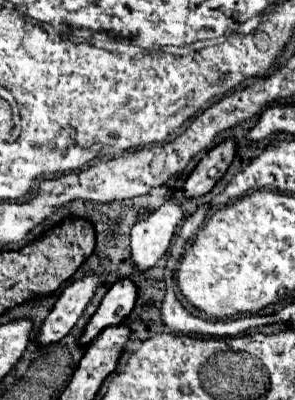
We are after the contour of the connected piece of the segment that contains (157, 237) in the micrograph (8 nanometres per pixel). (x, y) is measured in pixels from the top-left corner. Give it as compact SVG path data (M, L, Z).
M170 198L130 232L130 256L138 272L146 272L166 254L178 222L184 218L182 206Z

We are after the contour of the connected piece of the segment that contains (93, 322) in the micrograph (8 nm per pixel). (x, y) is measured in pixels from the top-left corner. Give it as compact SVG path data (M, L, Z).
M120 280L116 282L108 294L102 298L98 310L92 314L90 322L84 328L84 334L80 336L78 344L80 346L88 346L104 328L108 326L118 326L122 324L128 314L134 308L136 302L136 286L130 280Z

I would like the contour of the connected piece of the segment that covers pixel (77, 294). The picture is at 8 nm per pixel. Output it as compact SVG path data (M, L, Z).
M90 274L78 282L72 282L68 288L62 290L56 306L52 308L52 312L48 314L48 318L44 320L44 324L36 336L36 344L40 348L60 342L72 330L72 326L80 318L82 310L94 296L96 286L98 286L98 278Z

